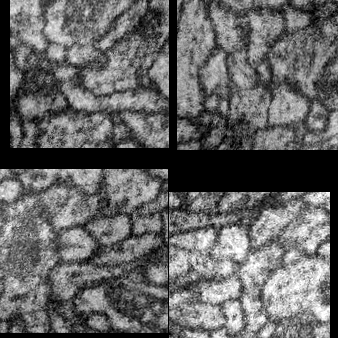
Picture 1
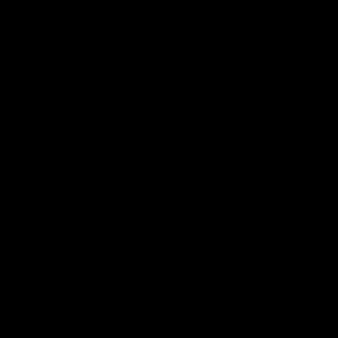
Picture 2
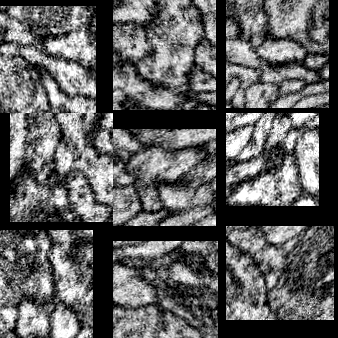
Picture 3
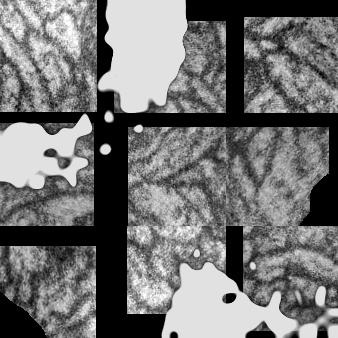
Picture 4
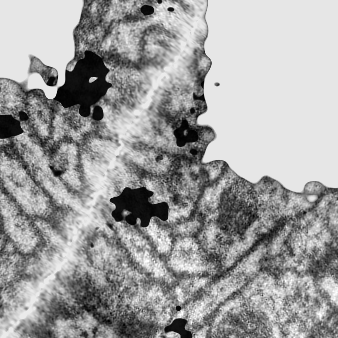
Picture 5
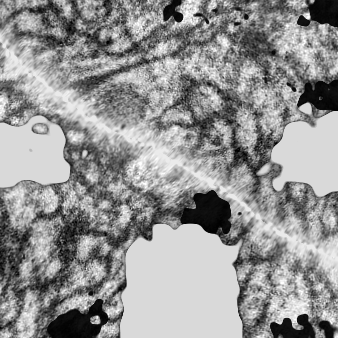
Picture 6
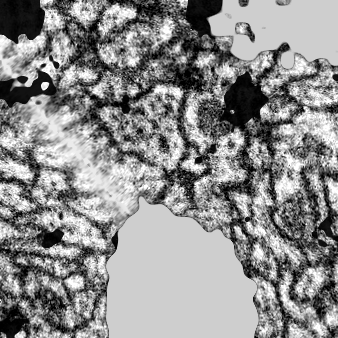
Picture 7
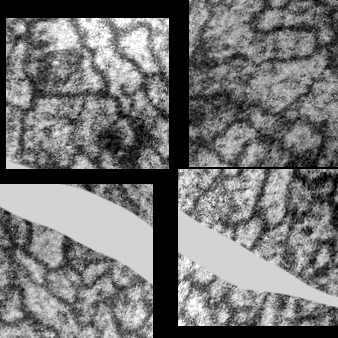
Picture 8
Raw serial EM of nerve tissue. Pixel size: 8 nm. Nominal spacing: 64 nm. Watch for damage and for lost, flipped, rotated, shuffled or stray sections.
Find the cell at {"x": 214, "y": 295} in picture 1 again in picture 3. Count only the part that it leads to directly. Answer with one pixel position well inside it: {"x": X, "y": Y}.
{"x": 280, "y": 188}

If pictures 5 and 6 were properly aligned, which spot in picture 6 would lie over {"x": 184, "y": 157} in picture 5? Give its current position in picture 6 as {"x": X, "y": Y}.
{"x": 165, "y": 187}

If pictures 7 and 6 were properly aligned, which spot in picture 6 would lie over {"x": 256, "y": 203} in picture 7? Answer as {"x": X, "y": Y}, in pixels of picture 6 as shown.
{"x": 171, "y": 34}

